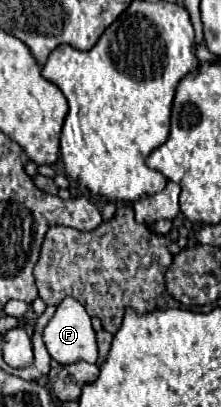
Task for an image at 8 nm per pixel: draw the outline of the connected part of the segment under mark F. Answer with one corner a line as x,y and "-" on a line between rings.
67,297
59,303
53,319
43,329
43,341
49,355
61,365
71,365
75,361
87,361
87,363
97,361
97,343
95,343
95,331
91,327
91,317
87,315
85,307
73,297

